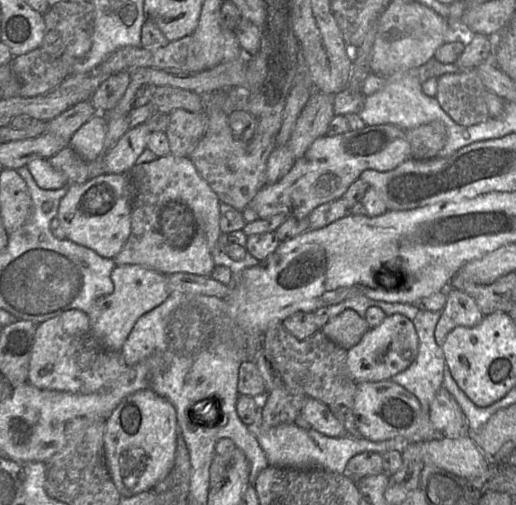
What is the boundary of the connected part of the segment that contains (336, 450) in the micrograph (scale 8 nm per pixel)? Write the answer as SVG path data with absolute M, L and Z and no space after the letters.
M299 414L294 422L297 426L303 428L307 431L308 435L312 438L312 440L317 444L320 450L324 453L325 459L323 462L323 469L341 474L343 475L345 472L346 465L348 461L355 455L363 453L363 452L377 452L382 455L382 453L396 450L402 452L410 442L421 442L421 441L409 441L404 437L396 437L393 439L388 439L384 441L371 441L362 437L351 437L351 436L344 436L344 437L328 437L315 429L313 429L308 422Z

